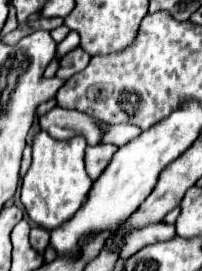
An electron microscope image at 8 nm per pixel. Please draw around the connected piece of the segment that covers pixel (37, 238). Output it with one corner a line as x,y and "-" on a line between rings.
33,229
33,233
31,233
31,245
33,245
33,249
37,253
43,255
47,245
49,245
49,231
45,231
45,229

